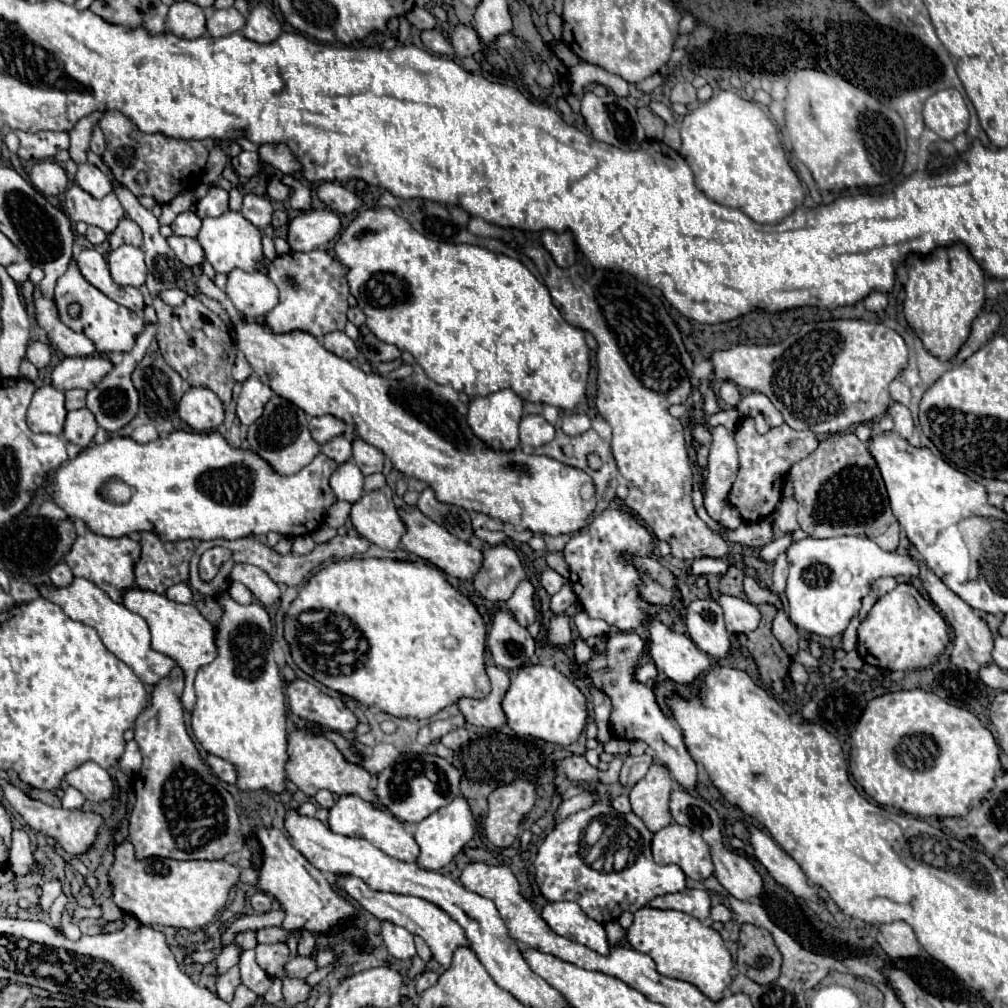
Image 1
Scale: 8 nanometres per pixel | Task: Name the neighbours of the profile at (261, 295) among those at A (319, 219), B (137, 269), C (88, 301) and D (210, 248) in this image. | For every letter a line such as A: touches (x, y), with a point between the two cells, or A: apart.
A: apart
B: apart
C: apart
D: touches (243, 270)

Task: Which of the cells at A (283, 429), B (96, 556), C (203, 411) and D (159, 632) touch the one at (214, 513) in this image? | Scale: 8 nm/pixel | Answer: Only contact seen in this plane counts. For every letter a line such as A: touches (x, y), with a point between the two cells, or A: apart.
A: touches (278, 471)
B: touches (108, 535)
C: touches (199, 431)
D: apart

